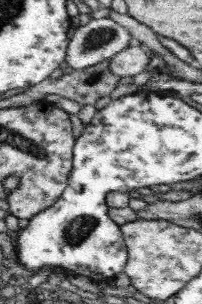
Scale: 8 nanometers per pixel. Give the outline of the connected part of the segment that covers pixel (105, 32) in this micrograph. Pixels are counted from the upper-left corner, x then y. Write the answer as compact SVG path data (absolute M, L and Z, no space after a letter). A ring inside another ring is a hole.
M100 16L92 17L88 24L79 25L71 32L73 36L71 36L67 47L65 62L74 70L85 69L101 62L109 61L119 52L125 50L133 41L131 34L123 26L109 18Z

